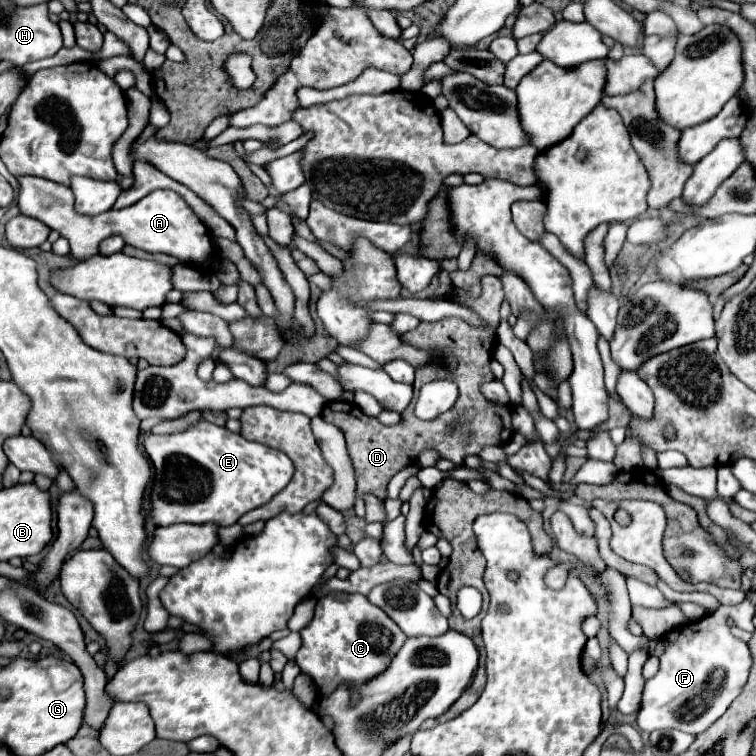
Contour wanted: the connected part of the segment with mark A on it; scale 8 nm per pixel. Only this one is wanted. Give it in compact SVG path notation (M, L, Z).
M21 177L19 185L21 185L21 193L19 193L17 207L21 209L21 213L33 219L39 219L49 229L55 229L61 237L65 237L71 245L71 253L79 261L93 257L99 249L99 243L105 237L121 235L125 245L131 245L149 253L165 253L201 269L213 267L215 247L209 235L209 229L201 223L195 211L175 191L155 191L131 207L125 207L119 211L109 209L107 213L101 213L99 217L79 217L73 209L75 197L69 187L51 183L39 177Z

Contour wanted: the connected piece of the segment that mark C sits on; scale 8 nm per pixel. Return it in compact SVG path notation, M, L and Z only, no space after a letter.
M331 591L319 597L315 617L301 629L301 639L303 645L297 651L295 663L303 673L313 677L319 695L327 695L343 681L355 681L355 685L359 685L375 677L375 673L381 673L407 637L387 613L373 605L365 595Z

